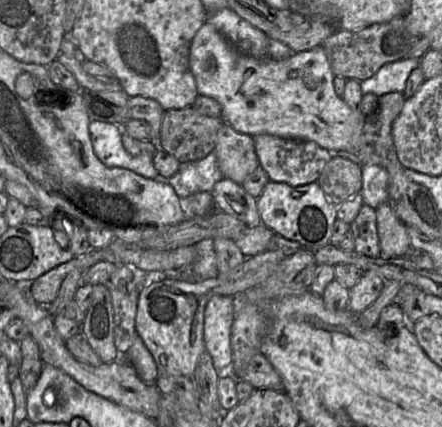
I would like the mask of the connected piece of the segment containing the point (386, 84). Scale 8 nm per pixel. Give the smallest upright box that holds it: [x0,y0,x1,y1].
[360,58,420,97]

